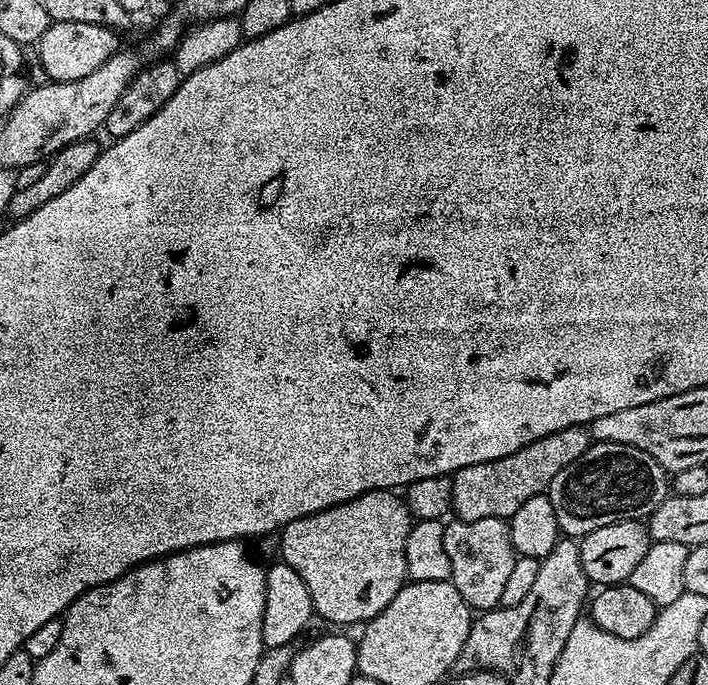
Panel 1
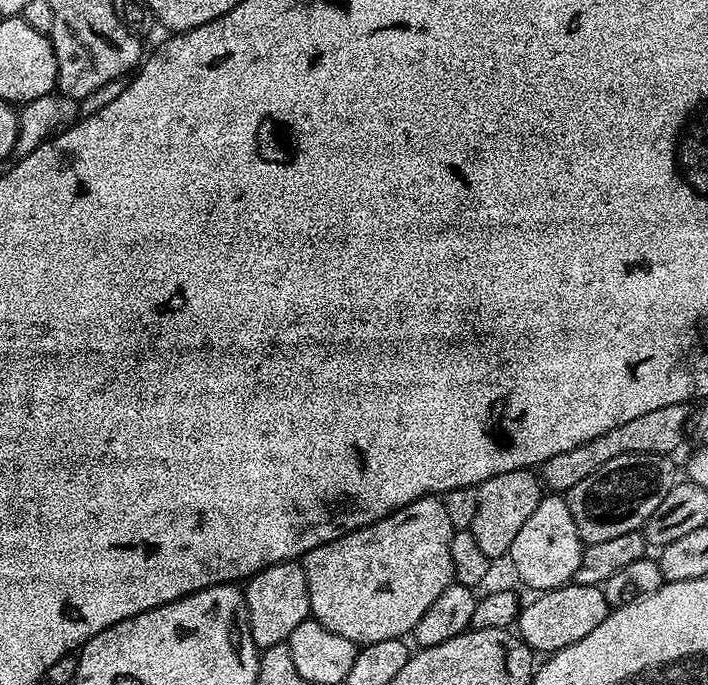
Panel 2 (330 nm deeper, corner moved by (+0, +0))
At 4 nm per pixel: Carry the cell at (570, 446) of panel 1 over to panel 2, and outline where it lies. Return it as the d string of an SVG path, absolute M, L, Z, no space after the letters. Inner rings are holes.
M675 404L674 406L662 406L662 410L650 410L650 414L642 414L638 418L633 418L631 422L622 422L622 426L614 426L614 430L606 430L598 438L586 442L582 446L574 446L574 450L566 450L562 454L554 454L542 466L542 484L549 493L567 494L571 488L578 486L582 478L587 478L589 474L594 474L598 466L606 466L610 458L622 458L622 454L672 454L672 451L684 440L684 427L689 427L690 410L688 404Z

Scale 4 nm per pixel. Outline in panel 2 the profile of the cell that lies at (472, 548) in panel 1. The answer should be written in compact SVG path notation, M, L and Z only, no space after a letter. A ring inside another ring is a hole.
M527 468L510 470L506 474L494 474L494 478L482 482L476 488L476 493L478 514L474 514L470 531L482 554L486 554L491 561L508 554L514 542L514 534L518 534L518 530L522 530L522 525L526 523L526 518L538 510L538 502L542 498L542 480L535 471Z

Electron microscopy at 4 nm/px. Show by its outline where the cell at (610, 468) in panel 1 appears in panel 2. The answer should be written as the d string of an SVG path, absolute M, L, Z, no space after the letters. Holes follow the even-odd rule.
M622 454L622 458L610 458L606 466L598 466L594 474L582 478L578 486L568 491L570 514L574 514L574 526L578 526L578 534L585 545L643 529L650 514L662 506L662 498L672 489L674 477L668 460L671 459L664 454Z

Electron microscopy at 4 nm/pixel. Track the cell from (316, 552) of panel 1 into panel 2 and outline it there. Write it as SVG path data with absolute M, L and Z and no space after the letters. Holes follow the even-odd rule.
M429 494L420 500L410 502L404 508L391 512L386 518L374 522L365 528L359 528L353 532L347 532L345 536L334 538L334 542L326 542L314 550L310 550L302 558L304 573L306 574L306 586L308 587L308 597L310 606L308 607L311 619L318 621L326 630L334 630L334 634L342 634L342 638L350 638L357 646L373 644L374 642L386 642L387 640L398 640L415 633L418 622L430 606L434 606L434 598L442 594L454 582L454 562L450 558L450 542L452 541L453 528L450 526L450 518L446 514L446 506L443 499Z

